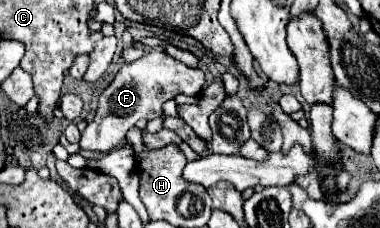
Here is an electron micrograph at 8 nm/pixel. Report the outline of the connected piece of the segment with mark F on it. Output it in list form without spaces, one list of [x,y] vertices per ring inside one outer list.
[[[151,50],[135,62],[125,62],[117,72],[117,76],[113,78],[113,82],[101,92],[95,118],[87,124],[87,128],[81,134],[81,142],[79,142],[81,150],[93,150],[105,154],[125,142],[125,132],[131,130],[137,124],[137,120],[163,118],[165,128],[177,132],[183,138],[183,142],[187,142],[197,154],[201,154],[207,148],[207,142],[203,142],[203,138],[193,134],[191,126],[187,126],[183,120],[165,116],[163,102],[175,98],[177,94],[197,96],[199,90],[203,90],[203,84],[205,78],[199,68],[189,68],[161,50]]]

